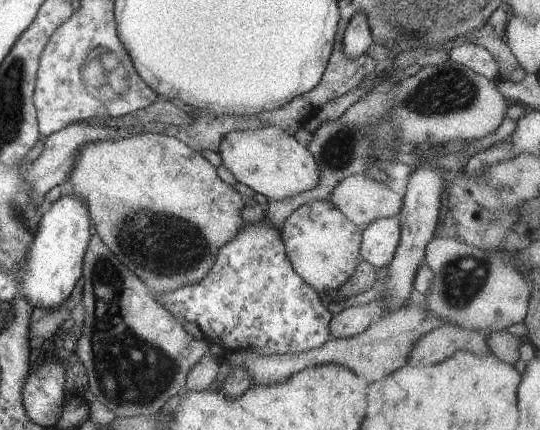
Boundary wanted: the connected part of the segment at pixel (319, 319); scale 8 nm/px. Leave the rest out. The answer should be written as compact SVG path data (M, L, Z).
M266 216L254 226L245 224L229 243L220 247L214 266L198 284L165 293L153 292L153 296L180 322L194 322L210 343L216 342L228 350L244 349L261 355L301 353L321 347L332 339L329 324L333 314L324 307L324 299L315 288L294 270L280 230Z

